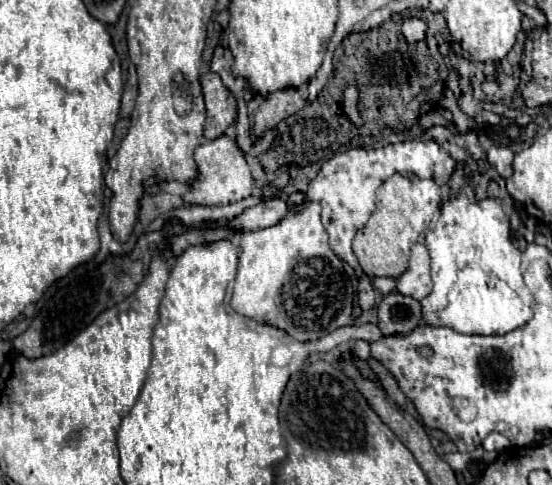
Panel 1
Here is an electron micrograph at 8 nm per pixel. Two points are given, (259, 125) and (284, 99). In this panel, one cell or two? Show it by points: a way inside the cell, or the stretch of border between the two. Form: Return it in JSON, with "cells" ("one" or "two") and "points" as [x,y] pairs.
{"cells":"one","points":[[271,105]]}

